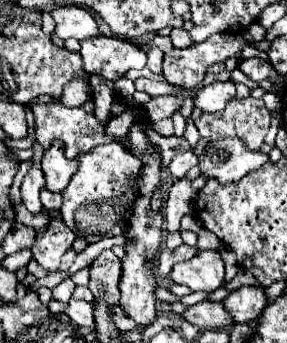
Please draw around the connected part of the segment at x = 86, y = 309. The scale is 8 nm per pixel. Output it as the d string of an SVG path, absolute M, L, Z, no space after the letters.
M71 298L65 314L67 314L77 326L91 326L91 324L93 324L93 308L95 308L95 306L89 304L87 300Z

